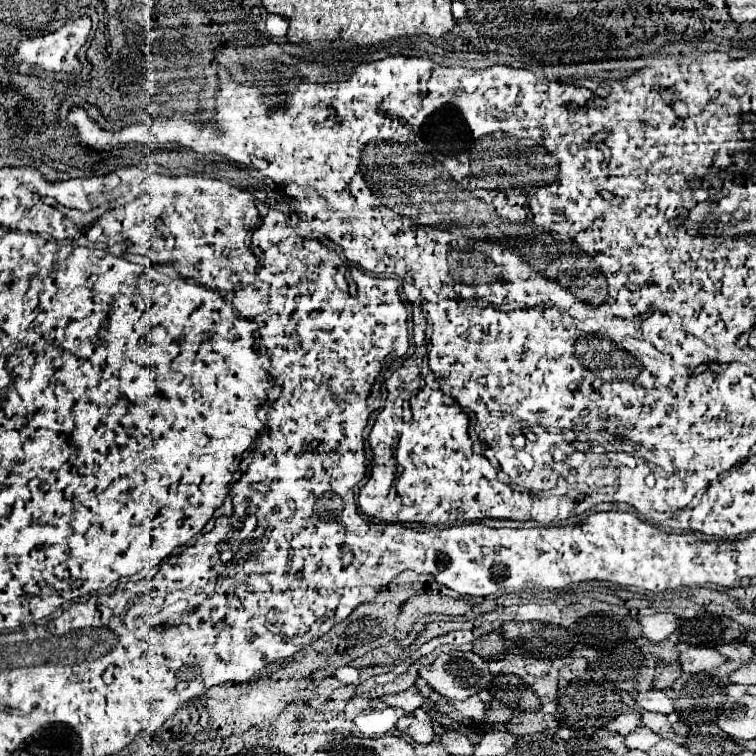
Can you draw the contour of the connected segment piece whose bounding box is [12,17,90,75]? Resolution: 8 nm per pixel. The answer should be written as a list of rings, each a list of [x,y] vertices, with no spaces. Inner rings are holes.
[[[80,17],[78,21],[66,23],[62,29],[54,31],[52,35],[32,37],[32,39],[22,41],[20,47],[18,47],[18,53],[12,57],[12,63],[22,73],[28,73],[28,69],[32,69],[32,67],[40,67],[42,71],[64,71],[68,75],[76,75],[80,71],[78,51],[84,45],[84,41],[88,39],[88,33],[90,33],[90,19]]]

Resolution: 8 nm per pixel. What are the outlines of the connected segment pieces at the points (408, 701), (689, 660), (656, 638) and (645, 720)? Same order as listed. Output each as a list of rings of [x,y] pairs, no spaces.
[[[422,683],[422,685],[412,685],[410,689],[394,693],[394,695],[382,695],[380,701],[384,701],[390,707],[398,707],[404,713],[412,713],[424,703],[424,697],[430,697],[430,693],[432,689],[426,683]]]
[[[688,647],[680,651],[680,665],[688,673],[700,673],[722,665],[726,659],[710,647]]]
[[[656,613],[650,617],[640,617],[638,623],[642,627],[642,637],[654,643],[664,641],[678,627],[678,619],[672,613]]]
[[[640,711],[640,717],[642,717],[642,725],[648,727],[650,731],[658,733],[660,737],[664,737],[664,739],[674,739],[674,741],[680,741],[680,739],[682,739],[682,737],[678,737],[678,735],[672,731],[672,725],[668,723],[666,715],[650,713],[650,711]]]

